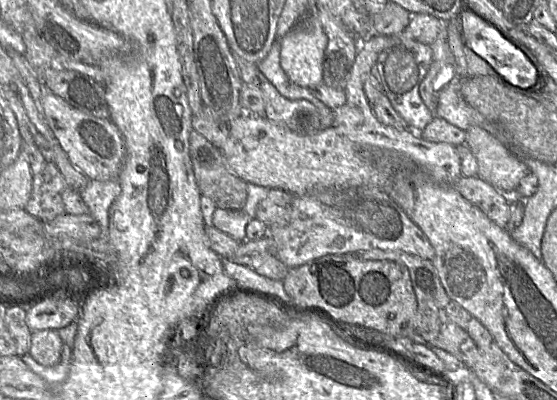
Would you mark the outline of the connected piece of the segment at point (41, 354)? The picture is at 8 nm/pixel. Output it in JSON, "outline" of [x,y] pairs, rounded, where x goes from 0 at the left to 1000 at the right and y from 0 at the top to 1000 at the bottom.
{"outline":[[[102,825],[63,828],[54,843],[52,883],[70,910],[93,918],[110,900],[113,853]]]}

